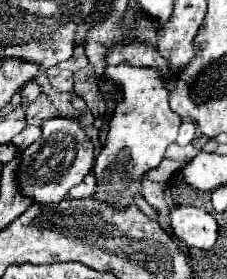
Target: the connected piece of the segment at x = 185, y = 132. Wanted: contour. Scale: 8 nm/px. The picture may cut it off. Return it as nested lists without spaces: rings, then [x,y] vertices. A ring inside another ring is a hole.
[[[184,122],[184,124],[180,126],[180,132],[178,132],[178,138],[176,138],[176,144],[186,146],[186,144],[192,142],[192,138],[194,138],[194,124],[192,124],[192,122]]]

